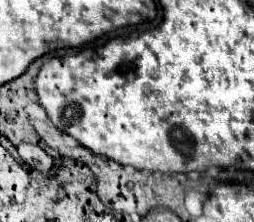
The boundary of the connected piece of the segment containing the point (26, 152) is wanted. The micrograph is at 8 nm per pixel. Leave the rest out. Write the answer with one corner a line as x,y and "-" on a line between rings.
20,143
18,155
22,157
22,161
26,165
30,165
32,169
38,169
42,173
46,173
54,163
54,159
44,149
40,149
40,145
34,145
34,143

